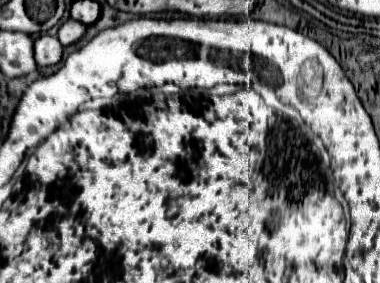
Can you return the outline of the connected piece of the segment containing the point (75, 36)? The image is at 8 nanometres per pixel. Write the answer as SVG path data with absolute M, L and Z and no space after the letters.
M68 20L60 26L58 30L58 40L62 42L62 46L72 46L76 42L80 42L86 34L86 26L82 22L76 22L76 20Z

